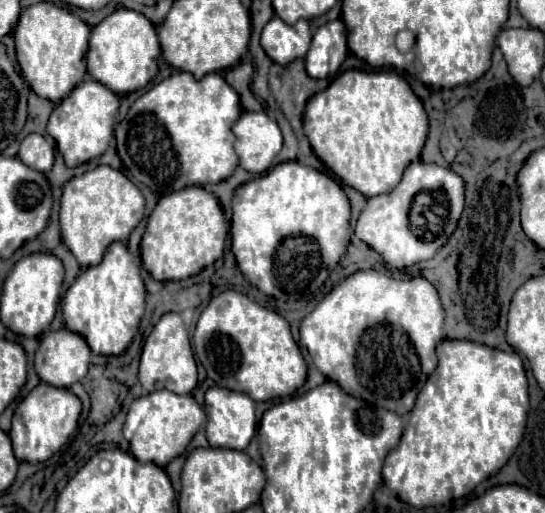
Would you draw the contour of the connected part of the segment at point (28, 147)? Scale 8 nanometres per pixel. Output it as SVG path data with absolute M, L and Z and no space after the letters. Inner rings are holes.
M31 133L21 141L19 159L25 165L31 165L33 169L37 169L41 173L47 173L53 167L53 157L55 157L55 151L43 135Z

